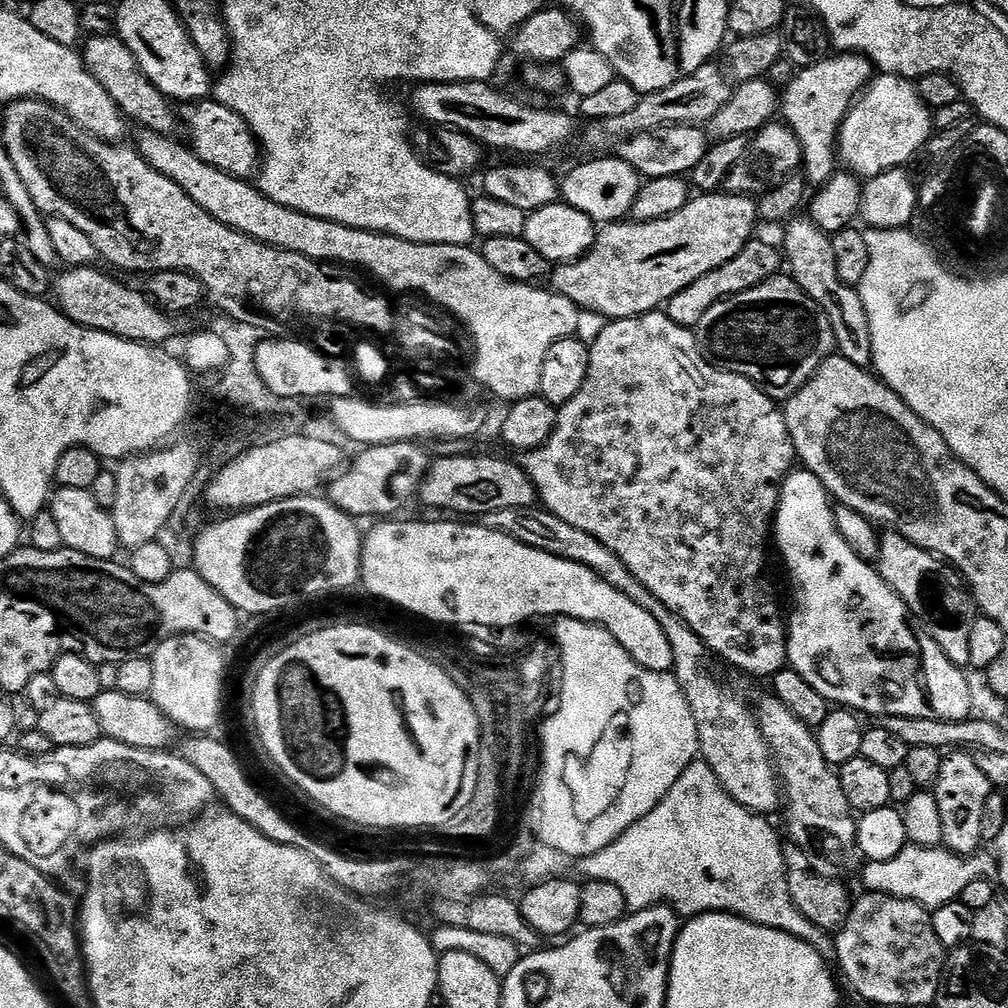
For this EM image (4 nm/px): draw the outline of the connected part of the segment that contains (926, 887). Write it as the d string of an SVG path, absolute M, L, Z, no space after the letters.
M909 844L898 854L898 858L890 858L886 862L867 861L864 868L864 888L869 892L881 892L918 902L929 910L934 910L951 900L959 900L962 890L975 880L995 881L998 876L998 861L995 855L977 854L959 856L941 846L927 848L917 844Z

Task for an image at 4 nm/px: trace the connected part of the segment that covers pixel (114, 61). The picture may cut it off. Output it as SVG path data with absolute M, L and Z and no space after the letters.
M89 35L82 44L82 59L98 86L102 86L102 90L106 90L106 94L114 98L114 102L129 121L134 120L141 124L141 129L157 132L160 136L172 136L175 133L176 124L178 128L178 112L173 101L160 93L154 82L150 82L150 78L146 78L140 63L121 42L119 35Z

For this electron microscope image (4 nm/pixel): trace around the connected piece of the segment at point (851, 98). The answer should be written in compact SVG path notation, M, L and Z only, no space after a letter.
M838 52L824 57L814 66L801 69L785 87L780 98L780 112L799 140L804 176L809 185L823 187L835 175L841 122L873 76L874 65L865 56L856 52Z

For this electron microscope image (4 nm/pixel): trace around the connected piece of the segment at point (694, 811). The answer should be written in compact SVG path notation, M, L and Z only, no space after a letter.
M698 758L686 766L678 782L670 786L662 802L658 802L650 814L634 822L634 826L610 842L610 846L598 850L598 854L583 857L579 864L588 880L612 880L614 886L622 890L632 912L641 912L655 904L675 908L681 918L701 916L707 912L729 912L731 916L740 916L758 926L770 926L804 940L825 958L835 957L835 939L805 918L790 898L788 867L784 865L785 845L780 844L780 836L768 820L771 819L767 815L752 812L730 798L714 770L710 770L703 758Z

